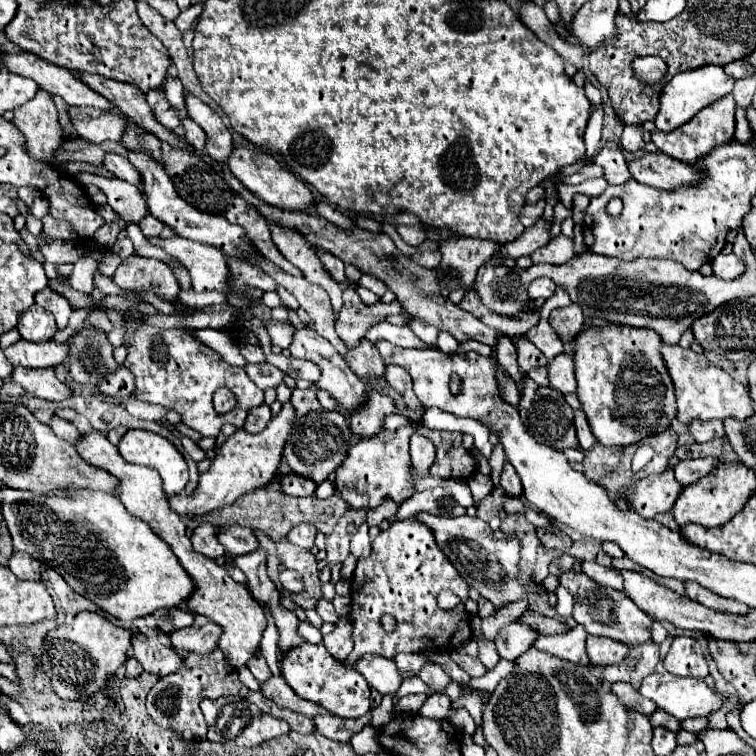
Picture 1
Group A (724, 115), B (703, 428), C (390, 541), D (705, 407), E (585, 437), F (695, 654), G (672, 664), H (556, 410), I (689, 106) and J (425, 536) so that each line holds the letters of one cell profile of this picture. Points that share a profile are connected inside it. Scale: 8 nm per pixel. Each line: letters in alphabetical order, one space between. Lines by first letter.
A
B
C J
D
E
F G
H
I

